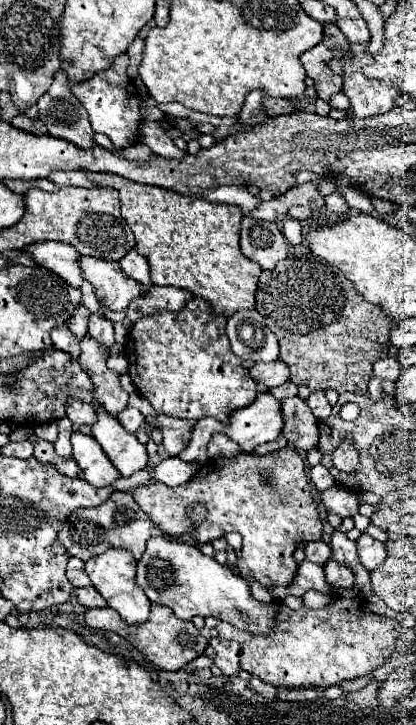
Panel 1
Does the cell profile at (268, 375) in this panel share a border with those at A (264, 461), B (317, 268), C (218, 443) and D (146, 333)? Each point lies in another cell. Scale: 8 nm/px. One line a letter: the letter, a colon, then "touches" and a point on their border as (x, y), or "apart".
A: apart
B: touches (287, 365)
C: apart
D: touches (252, 377)

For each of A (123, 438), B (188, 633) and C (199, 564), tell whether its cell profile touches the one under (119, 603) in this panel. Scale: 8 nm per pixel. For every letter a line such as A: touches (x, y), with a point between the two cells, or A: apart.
A: apart
B: touches (129, 622)
C: touches (140, 586)

